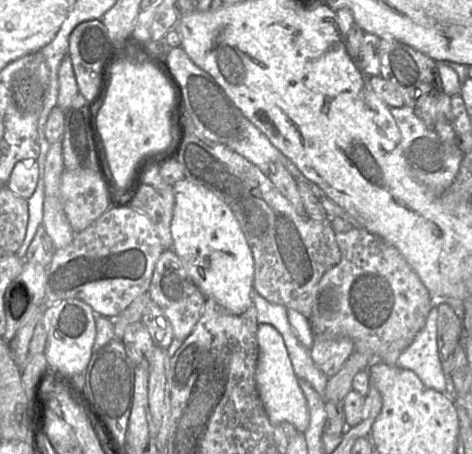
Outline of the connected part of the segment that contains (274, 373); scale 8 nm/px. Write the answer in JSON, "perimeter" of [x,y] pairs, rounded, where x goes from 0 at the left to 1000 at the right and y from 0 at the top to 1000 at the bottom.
{"perimeter":[[[572,714],[547,716],[544,747],[549,784],[540,837],[566,916],[583,936],[608,930],[644,954],[657,930],[650,879],[633,850],[602,749],[587,725]]]}

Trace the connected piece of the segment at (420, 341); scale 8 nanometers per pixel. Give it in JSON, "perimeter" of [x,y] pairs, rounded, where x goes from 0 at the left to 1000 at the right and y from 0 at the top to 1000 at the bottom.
{"perimeter":[[[917,674],[900,720],[841,791],[850,811],[873,815],[913,857],[956,870],[953,841],[936,808],[926,751],[928,676]]]}

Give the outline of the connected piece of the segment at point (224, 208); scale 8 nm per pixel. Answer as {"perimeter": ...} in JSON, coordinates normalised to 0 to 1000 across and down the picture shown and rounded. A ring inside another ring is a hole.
{"perimeter":[[[390,394],[367,407],[371,452],[362,489],[364,548],[381,568],[407,619],[439,656],[456,659],[498,694],[517,689],[534,670],[538,568],[517,511],[489,458],[441,414]]]}

